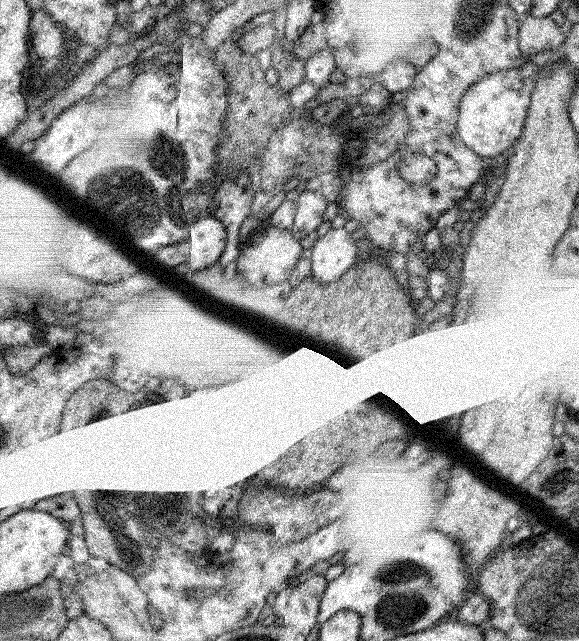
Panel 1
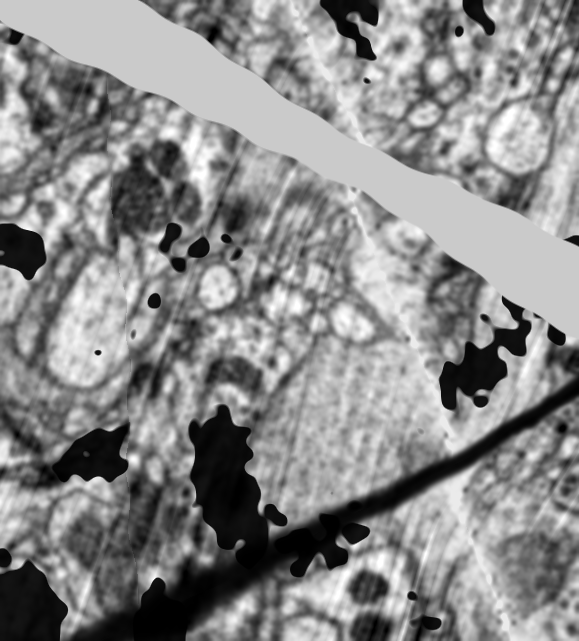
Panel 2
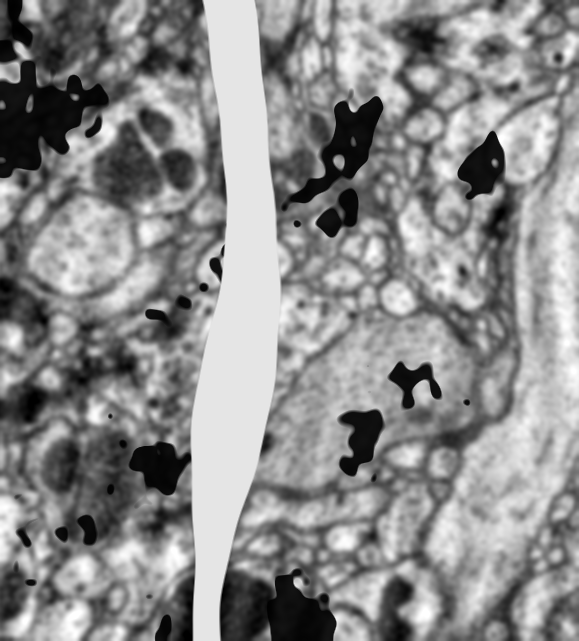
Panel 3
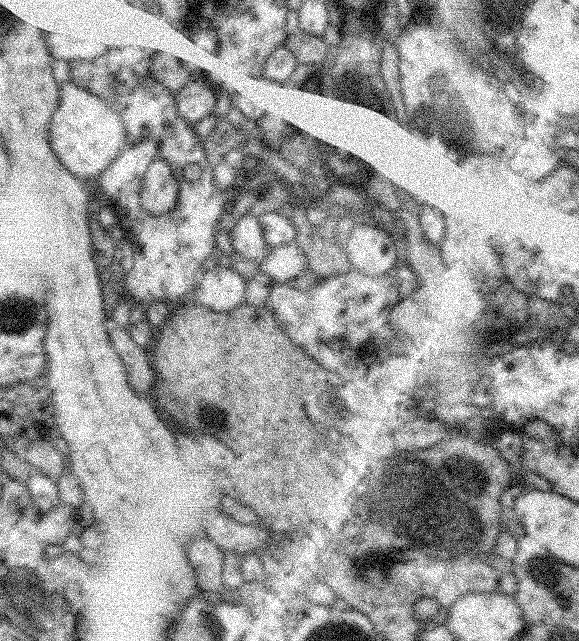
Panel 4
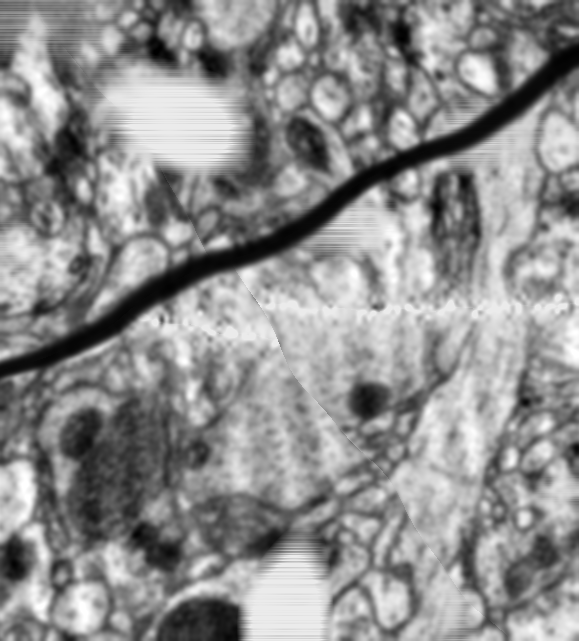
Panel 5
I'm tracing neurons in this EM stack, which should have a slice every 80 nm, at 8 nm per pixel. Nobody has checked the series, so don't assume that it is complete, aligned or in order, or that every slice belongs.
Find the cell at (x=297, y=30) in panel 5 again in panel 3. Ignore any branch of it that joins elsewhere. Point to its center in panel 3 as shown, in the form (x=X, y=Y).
(x=322, y=22)

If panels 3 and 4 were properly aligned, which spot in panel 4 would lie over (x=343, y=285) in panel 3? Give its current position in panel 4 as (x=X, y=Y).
(x=288, y=277)

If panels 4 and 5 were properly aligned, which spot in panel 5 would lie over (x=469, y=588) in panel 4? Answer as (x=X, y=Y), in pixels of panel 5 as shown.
(x=89, y=576)

